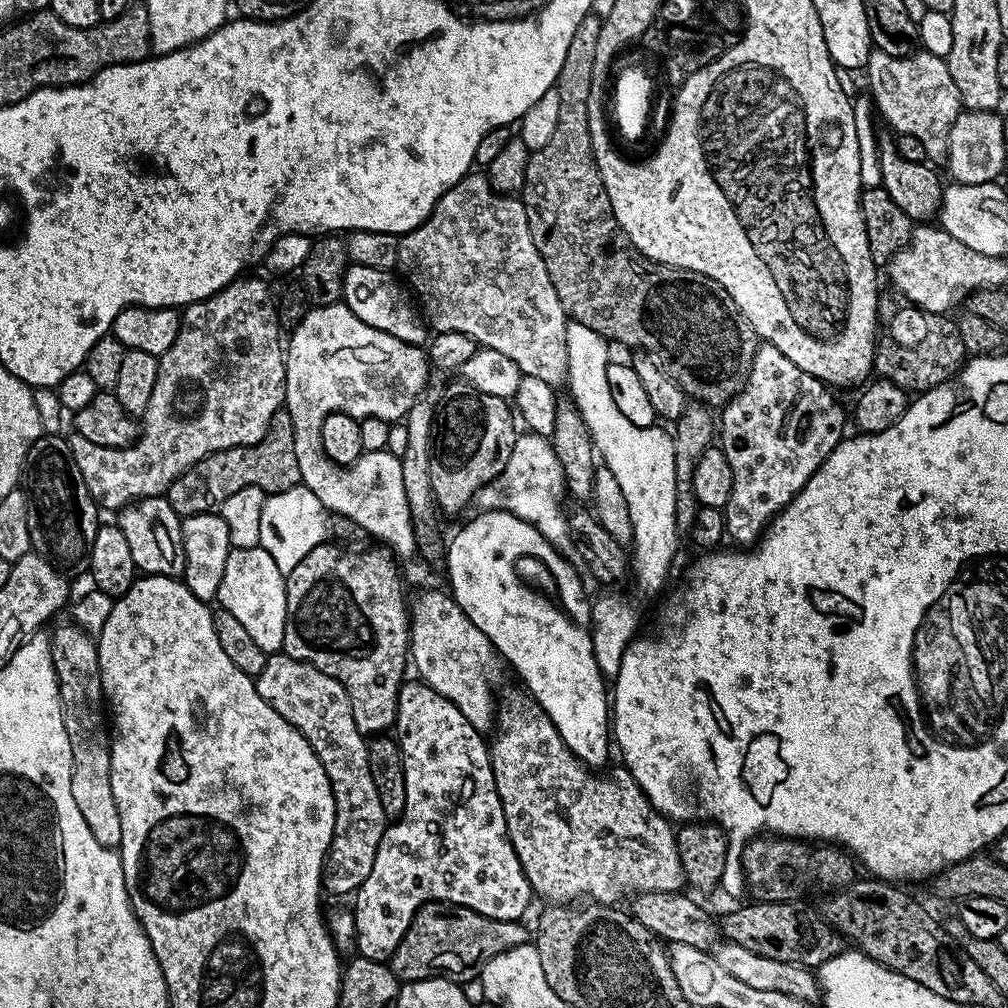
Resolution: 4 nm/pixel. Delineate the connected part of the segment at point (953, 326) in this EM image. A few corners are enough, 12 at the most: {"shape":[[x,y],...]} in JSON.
{"shape":[[900,302],[879,329],[875,375],[905,390],[951,380],[957,321]]}

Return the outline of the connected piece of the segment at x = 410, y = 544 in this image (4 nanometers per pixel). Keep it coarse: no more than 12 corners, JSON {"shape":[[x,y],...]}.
{"shape":[[348,305],[286,340],[301,484],[397,557],[417,551],[400,457],[338,464],[330,413],[401,421],[429,353]]}

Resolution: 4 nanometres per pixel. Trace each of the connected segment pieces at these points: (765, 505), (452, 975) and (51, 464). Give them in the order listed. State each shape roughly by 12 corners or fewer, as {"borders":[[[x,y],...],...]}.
{"borders":[[[757,347],[718,416],[733,545],[845,439],[829,385]],[[423,904],[388,965],[465,982],[529,943],[520,920]],[[63,435],[24,459],[32,551],[87,565],[98,505]]]}

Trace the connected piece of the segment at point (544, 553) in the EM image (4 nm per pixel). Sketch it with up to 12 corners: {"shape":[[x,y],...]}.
{"shape":[[481,511],[450,594],[568,749],[608,760],[590,600],[555,544]]}

